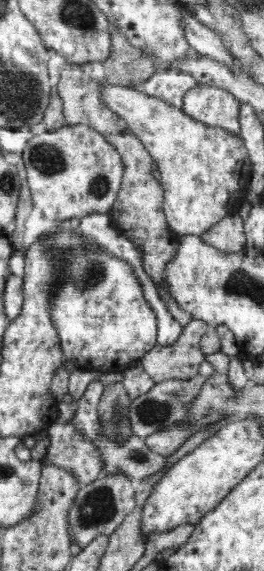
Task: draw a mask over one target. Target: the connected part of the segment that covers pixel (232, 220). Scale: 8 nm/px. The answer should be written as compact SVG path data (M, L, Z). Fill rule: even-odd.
M238 213L225 216L212 229L201 236L207 244L223 250L223 252L235 253L246 247L244 221Z

